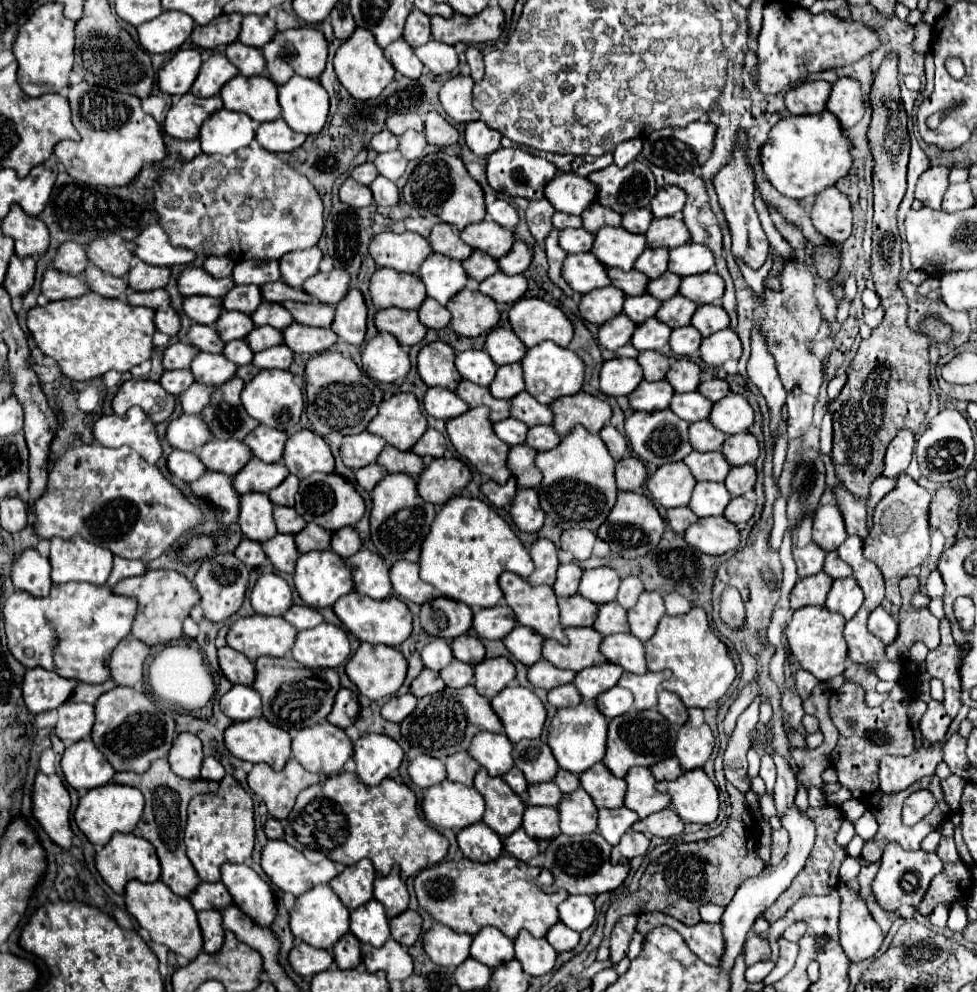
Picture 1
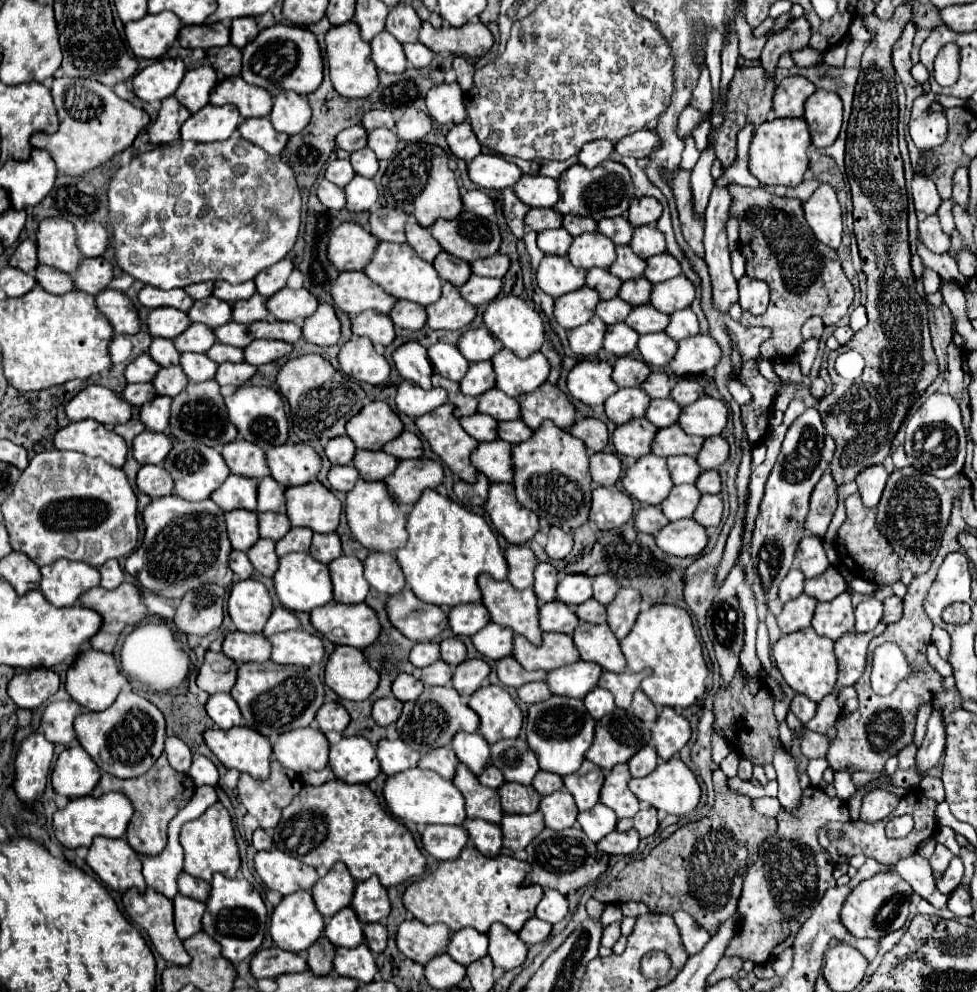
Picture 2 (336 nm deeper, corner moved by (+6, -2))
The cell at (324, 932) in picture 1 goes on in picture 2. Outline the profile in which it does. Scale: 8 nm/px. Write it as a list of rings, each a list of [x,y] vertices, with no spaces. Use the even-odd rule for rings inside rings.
[[[307,890],[283,896],[273,908],[269,934],[281,950],[305,952],[323,934],[323,916],[317,912]]]

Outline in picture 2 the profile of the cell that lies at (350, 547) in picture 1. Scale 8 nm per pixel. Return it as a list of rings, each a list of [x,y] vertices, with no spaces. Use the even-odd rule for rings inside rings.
[[[329,532],[329,534],[313,534],[313,544],[311,544],[309,554],[315,560],[319,560],[319,562],[329,564],[337,556],[341,556],[339,536],[335,532]]]

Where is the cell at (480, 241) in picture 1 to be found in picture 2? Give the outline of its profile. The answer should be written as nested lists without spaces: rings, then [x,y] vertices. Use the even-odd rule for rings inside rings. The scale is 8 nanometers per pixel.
[[[467,210],[455,220],[439,218],[431,226],[431,234],[445,252],[465,262],[493,256],[501,244],[499,226],[493,220],[469,214]]]

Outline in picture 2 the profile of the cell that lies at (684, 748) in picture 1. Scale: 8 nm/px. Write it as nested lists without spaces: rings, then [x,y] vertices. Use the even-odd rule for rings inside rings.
[[[665,706],[665,708],[661,708],[661,712],[655,720],[651,738],[655,742],[657,756],[661,760],[669,760],[689,742],[691,726],[681,714],[677,714],[673,708]]]

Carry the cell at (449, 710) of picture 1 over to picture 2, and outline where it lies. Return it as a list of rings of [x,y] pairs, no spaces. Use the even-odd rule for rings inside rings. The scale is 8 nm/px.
[[[425,686],[423,694],[417,700],[403,704],[403,712],[401,712],[395,726],[397,726],[399,738],[407,746],[417,750],[419,754],[427,754],[429,750],[449,746],[453,734],[457,734],[461,730],[463,732],[477,732],[479,718],[473,710],[469,710],[469,706],[461,704],[457,690],[453,690],[451,686],[443,686],[443,688],[441,686]]]

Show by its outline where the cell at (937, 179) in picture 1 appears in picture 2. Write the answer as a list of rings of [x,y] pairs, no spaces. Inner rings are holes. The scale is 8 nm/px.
[[[917,174],[911,183],[911,196],[915,200],[915,208],[917,208],[917,218],[925,220],[927,216],[935,214],[941,198],[937,194],[935,182],[931,178],[925,178],[921,174]]]

